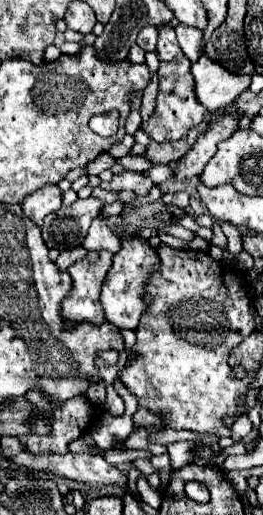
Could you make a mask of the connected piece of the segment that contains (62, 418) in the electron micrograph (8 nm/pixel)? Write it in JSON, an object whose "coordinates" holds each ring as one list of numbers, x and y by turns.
{"coordinates":[[72,398,62,410,52,412,52,434,50,436,20,436,26,450,32,454,66,454,68,442,80,436,92,420,90,406,84,398]]}

